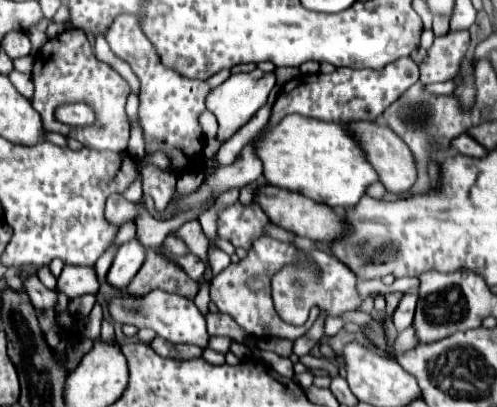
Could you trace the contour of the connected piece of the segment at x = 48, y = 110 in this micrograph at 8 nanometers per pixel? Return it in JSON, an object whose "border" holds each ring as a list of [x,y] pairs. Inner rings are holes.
{"border":[[[81,29],[63,31],[61,35],[49,39],[35,55],[35,67],[33,67],[31,77],[35,83],[35,95],[31,103],[33,103],[33,109],[41,115],[47,131],[61,133],[65,137],[75,137],[79,143],[95,151],[115,151],[115,153],[127,151],[129,123],[125,115],[125,101],[127,101],[131,87],[117,71],[113,71],[107,63],[95,57]],[[75,101],[91,103],[95,111],[99,113],[99,121],[91,127],[69,127],[69,125],[59,123],[53,117],[55,107],[63,103],[75,103]]]}

